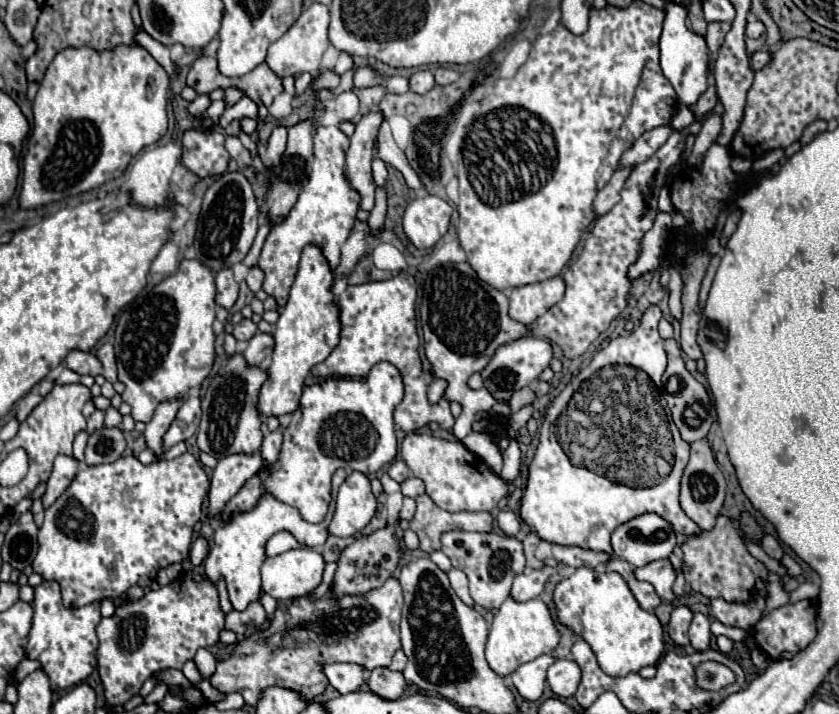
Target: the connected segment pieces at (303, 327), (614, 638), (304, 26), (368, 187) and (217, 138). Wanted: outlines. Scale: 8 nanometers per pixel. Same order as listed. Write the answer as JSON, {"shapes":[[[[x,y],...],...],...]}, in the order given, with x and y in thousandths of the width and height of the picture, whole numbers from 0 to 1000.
{"shapes":[[[[367,343],[360,354],[353,394],[346,405],[343,424],[327,455],[327,494],[319,514],[319,531],[315,534],[308,556],[308,578],[312,587],[336,584],[350,578],[358,567],[362,531],[377,508],[384,508],[405,475],[405,447],[400,438],[400,422],[396,413],[398,382],[391,366],[374,343]]],[[[691,794],[679,808],[670,811],[660,825],[660,847],[665,870],[696,889],[696,898],[706,906],[715,934],[729,948],[746,948],[753,940],[763,940],[770,931],[782,931],[791,915],[789,875],[775,856],[763,853],[746,814],[737,803],[710,803]]],[[[372,4],[369,10],[365,10],[360,15],[360,21],[355,24],[355,29],[348,35],[348,41],[343,41],[343,46],[338,46],[331,57],[327,57],[322,63],[319,77],[317,77],[319,94],[334,108],[353,105],[353,102],[360,102],[360,99],[369,99],[372,105],[377,105],[379,97],[381,97],[384,74],[393,63],[393,57],[391,57],[391,32],[393,32],[393,15],[391,15],[389,7]]],[[[453,155],[434,161],[417,192],[417,209],[412,214],[412,251],[420,265],[429,270],[429,290],[436,296],[443,296],[446,290],[448,256],[443,251],[443,209],[455,167],[458,161]]],[[[224,181],[217,189],[217,231],[236,248],[255,248],[272,239],[274,214],[267,206],[269,189],[260,181]]]]}

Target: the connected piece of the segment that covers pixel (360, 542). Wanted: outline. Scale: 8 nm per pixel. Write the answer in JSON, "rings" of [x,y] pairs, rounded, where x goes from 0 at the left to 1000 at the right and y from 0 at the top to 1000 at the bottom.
{"rings":[[[460,732],[460,738],[424,755],[420,763],[415,763],[408,775],[405,783],[400,786],[403,797],[398,803],[398,817],[396,817],[396,836],[405,839],[410,833],[436,833],[443,825],[451,825],[460,817],[460,811],[467,808],[477,789],[479,772],[477,772],[477,758],[472,755],[472,735]]]}

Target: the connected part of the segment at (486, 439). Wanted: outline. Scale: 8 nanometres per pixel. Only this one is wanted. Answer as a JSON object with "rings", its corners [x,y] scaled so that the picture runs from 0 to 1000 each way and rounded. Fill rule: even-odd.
{"rings":[[[560,606],[558,612],[553,612],[551,620],[555,623],[555,629],[563,629],[563,634],[567,634],[579,651],[586,651],[586,657],[591,657],[591,662],[596,662],[598,629],[594,626],[594,618],[589,618],[589,612]]]}

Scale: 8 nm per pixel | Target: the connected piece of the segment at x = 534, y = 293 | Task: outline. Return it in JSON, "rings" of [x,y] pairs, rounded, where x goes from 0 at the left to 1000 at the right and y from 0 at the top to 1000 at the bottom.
{"rings":[[[667,385],[610,405],[608,410],[608,444],[629,455],[646,444],[656,430],[660,430],[675,408],[675,396]]]}

